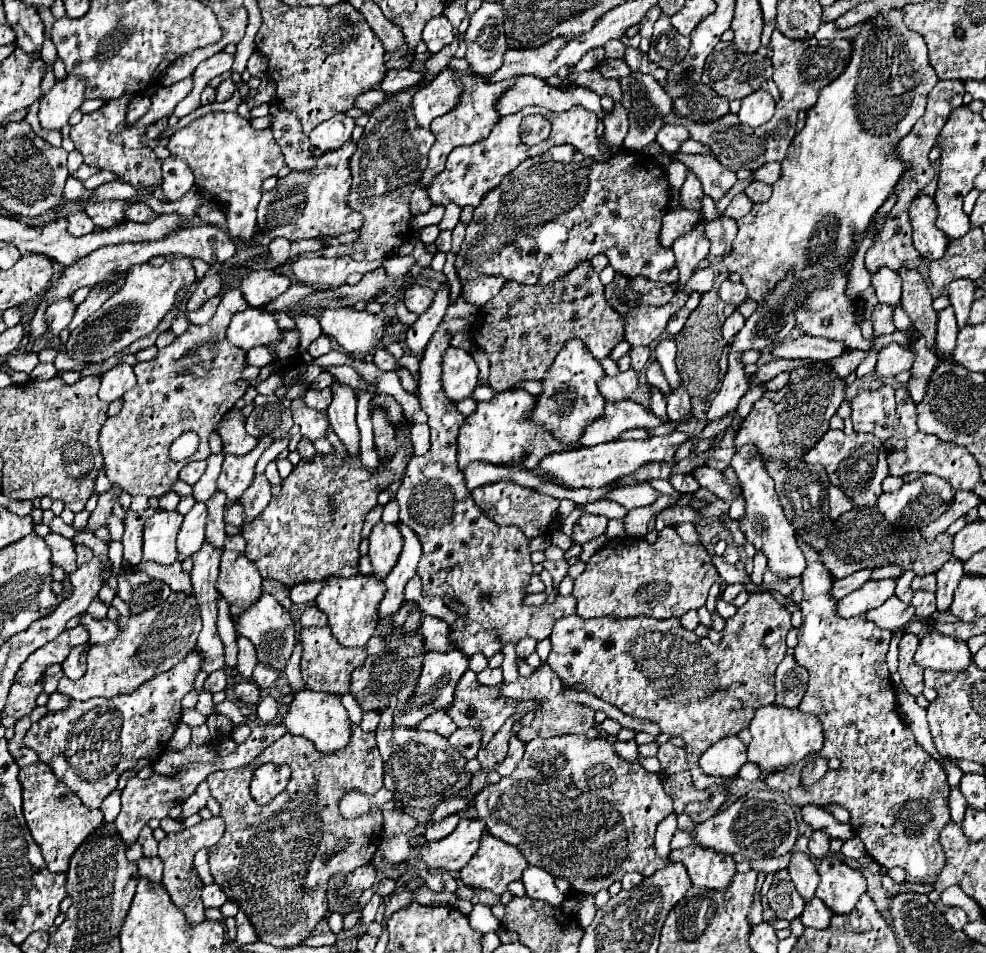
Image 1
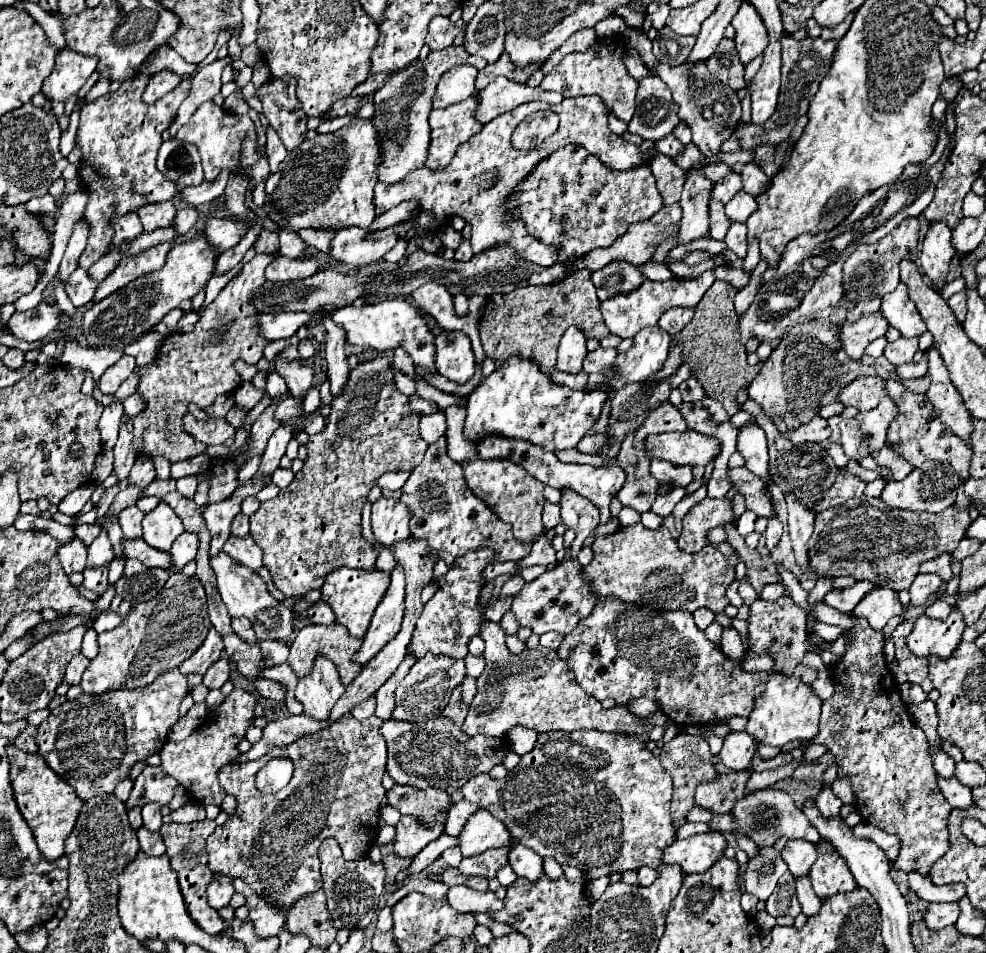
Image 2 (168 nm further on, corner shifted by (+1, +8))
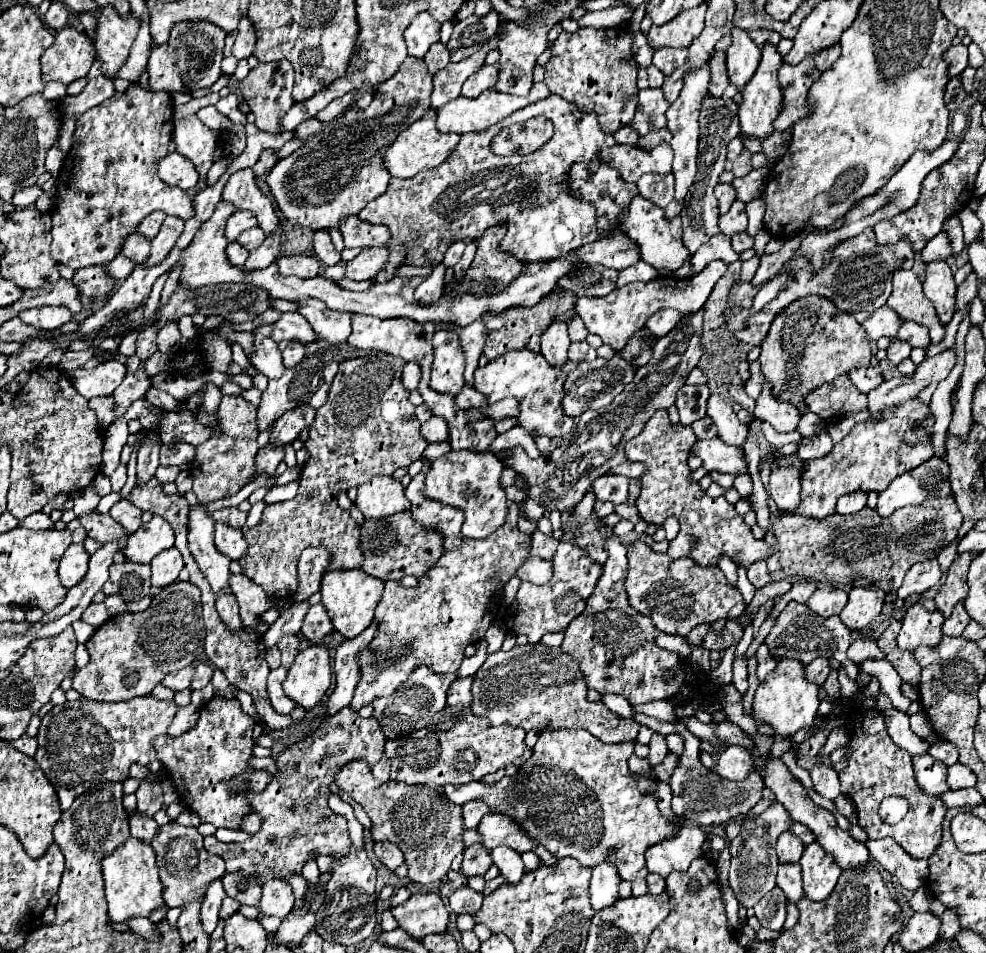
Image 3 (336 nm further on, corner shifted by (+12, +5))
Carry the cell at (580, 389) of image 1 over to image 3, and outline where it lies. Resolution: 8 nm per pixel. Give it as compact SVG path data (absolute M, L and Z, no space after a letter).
M554 322L542 334L542 356L548 360L550 366L564 366L568 362L568 330L566 322Z

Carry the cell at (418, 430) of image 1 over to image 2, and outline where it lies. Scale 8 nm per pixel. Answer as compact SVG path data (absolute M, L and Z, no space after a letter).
M443 411L421 417L421 437L427 443L435 443L441 435L445 435L445 431L447 431L447 423Z

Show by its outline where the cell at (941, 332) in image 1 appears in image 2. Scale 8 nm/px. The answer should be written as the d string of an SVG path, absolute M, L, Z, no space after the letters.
M965 291L955 293L947 303L953 309L953 313L957 315L957 319L963 323L965 321L965 313L967 313L967 295L965 295Z

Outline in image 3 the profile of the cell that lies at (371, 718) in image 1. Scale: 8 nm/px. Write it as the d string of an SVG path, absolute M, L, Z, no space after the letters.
M512 502L504 526L484 540L464 538L460 548L444 552L416 588L404 588L396 580L386 582L376 608L380 630L358 656L362 678L350 702L354 712L380 696L392 694L416 666L428 666L438 674L458 672L464 648L484 638L484 632L496 620L504 584L528 558L532 538L518 530L516 516L518 506Z

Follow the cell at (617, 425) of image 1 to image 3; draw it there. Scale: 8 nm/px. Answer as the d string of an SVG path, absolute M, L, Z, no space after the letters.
M530 350L506 352L494 360L490 360L484 368L476 368L474 372L474 390L486 396L486 404L494 404L506 396L514 396L518 400L518 426L524 428L532 436L548 436L548 438L562 438L566 436L572 426L574 418L566 418L562 409L565 396L563 384L570 372L577 366L576 362L568 360L562 368L552 368L542 358L542 354Z

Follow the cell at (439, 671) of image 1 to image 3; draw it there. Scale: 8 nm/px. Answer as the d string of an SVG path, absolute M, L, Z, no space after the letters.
M418 666L418 670L414 670L410 678L402 682L402 686L398 686L398 690L392 696L374 700L372 702L374 718L380 722L384 736L398 738L402 734L410 734L414 730L424 728L432 720L432 716L444 708L446 690L454 680L456 680L456 674L436 674L426 666Z

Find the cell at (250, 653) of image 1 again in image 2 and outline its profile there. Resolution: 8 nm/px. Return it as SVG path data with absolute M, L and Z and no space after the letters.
M245 617L233 619L233 631L235 631L235 633L241 637L241 639L245 639L247 643L255 643L255 641L257 641L251 621L249 621L249 619L245 619Z

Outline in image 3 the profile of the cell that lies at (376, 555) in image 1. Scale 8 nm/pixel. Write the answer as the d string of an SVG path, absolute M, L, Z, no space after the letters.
M374 476L366 484L358 486L358 498L354 504L366 520L390 518L410 508L402 484L392 476Z

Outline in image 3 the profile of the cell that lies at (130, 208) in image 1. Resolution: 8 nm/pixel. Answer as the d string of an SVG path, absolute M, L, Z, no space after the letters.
M158 210L158 212L154 212L154 214L148 214L148 216L140 222L138 232L140 232L142 236L146 236L148 240L152 240L152 238L158 234L160 224L162 224L162 220L164 220L164 218L166 218L166 214L162 214L160 210Z

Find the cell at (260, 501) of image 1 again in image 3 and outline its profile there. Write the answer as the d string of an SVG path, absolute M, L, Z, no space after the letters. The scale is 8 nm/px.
M308 404L306 406L300 406L300 408L294 408L294 410L288 410L282 418L278 418L272 424L270 442L274 442L274 446L282 446L282 444L288 444L294 438L298 438L300 430L312 424L314 412L316 410L310 408Z

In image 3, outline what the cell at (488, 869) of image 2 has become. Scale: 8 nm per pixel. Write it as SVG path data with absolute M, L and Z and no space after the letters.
M472 844L470 848L464 850L464 860L462 860L460 872L468 878L470 876L484 876L490 866L492 866L490 854L480 844Z

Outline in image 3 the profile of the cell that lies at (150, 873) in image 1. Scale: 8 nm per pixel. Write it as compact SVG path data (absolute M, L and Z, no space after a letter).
M136 812L130 814L130 834L134 838L150 844L156 830L158 830L158 824L154 822L154 818L144 818L142 814L136 814Z

